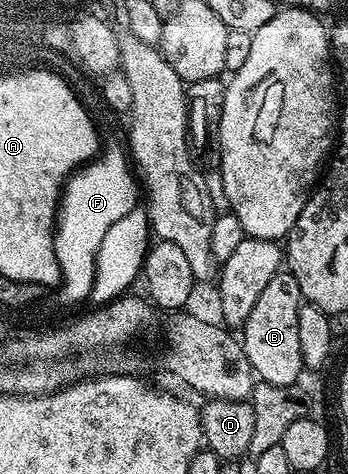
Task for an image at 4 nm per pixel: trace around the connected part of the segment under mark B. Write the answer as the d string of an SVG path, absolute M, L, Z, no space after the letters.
M280 271L261 290L249 319L241 326L243 350L260 381L269 384L294 385L305 373L301 343L297 336L297 311L301 304L297 279L289 271Z

